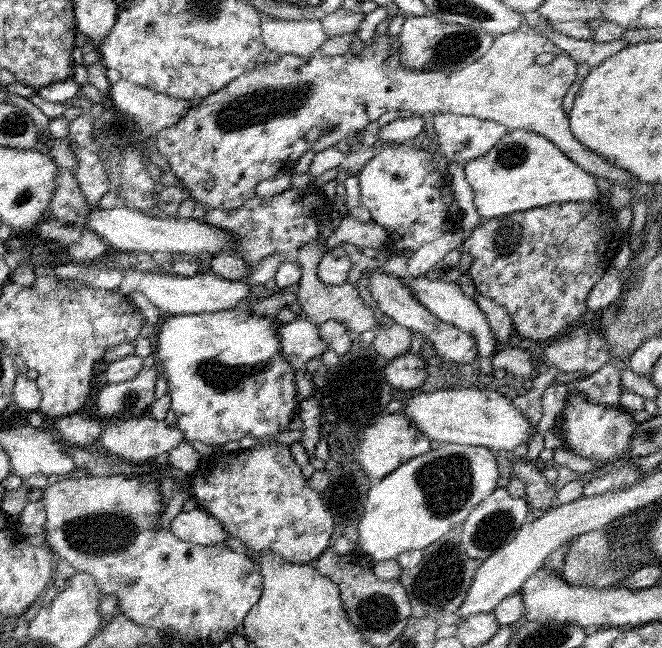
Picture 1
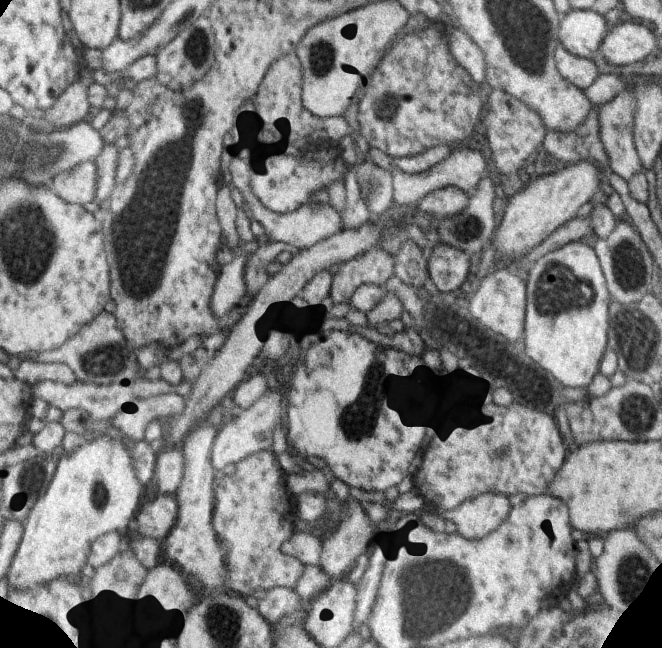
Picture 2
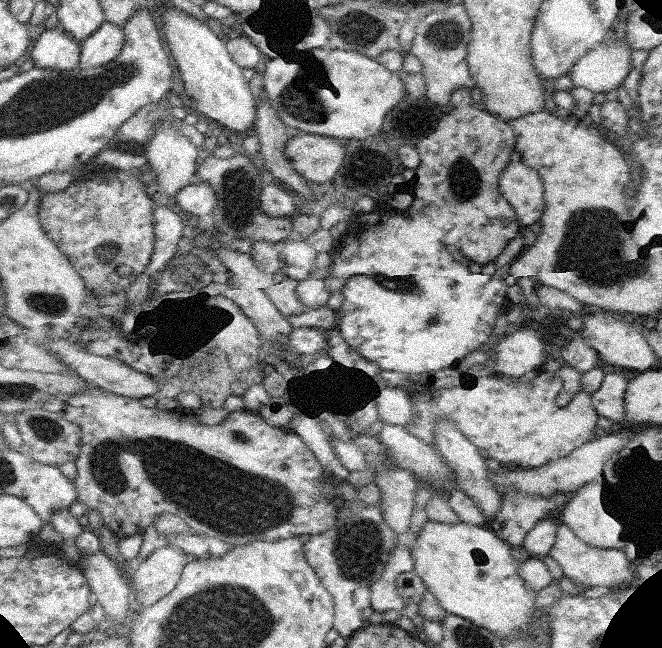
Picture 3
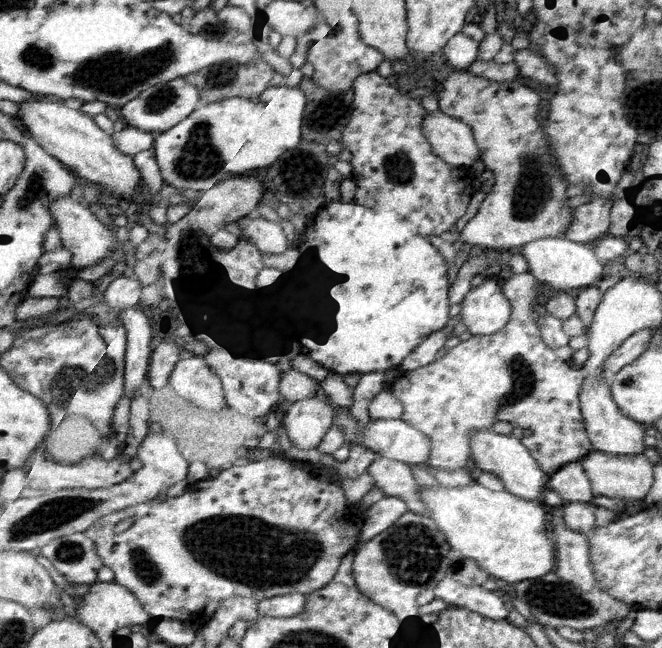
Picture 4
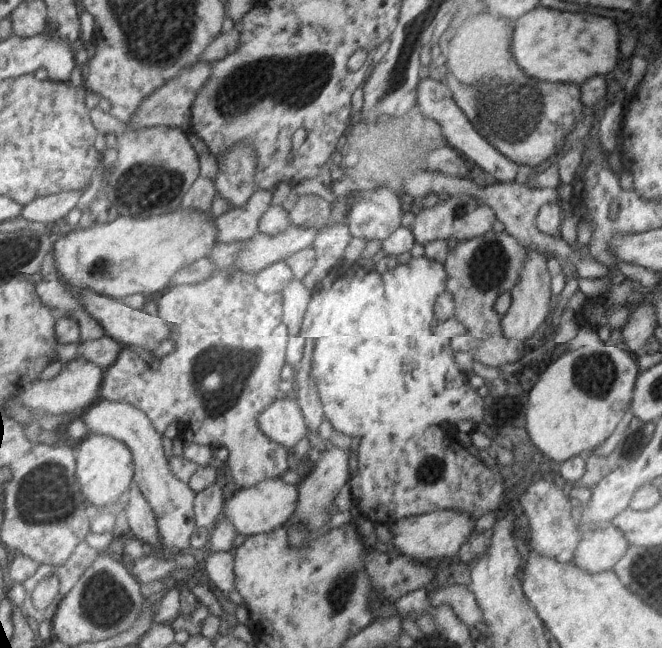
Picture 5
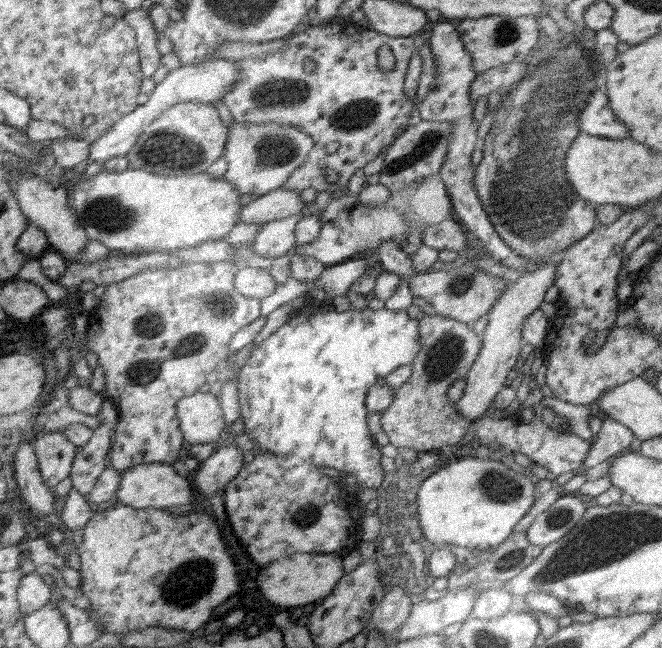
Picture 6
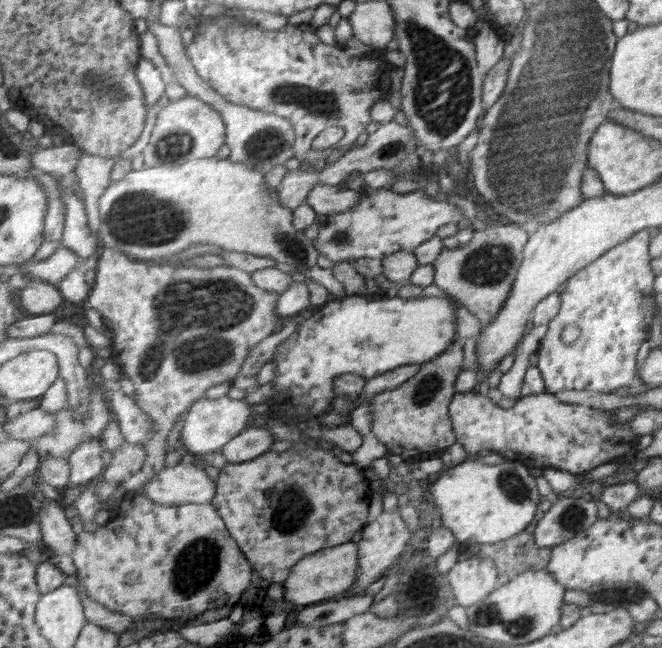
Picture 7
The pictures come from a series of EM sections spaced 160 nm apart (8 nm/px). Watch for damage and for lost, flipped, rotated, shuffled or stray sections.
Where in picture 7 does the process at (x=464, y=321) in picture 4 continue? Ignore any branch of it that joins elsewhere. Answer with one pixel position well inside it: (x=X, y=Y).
(x=214, y=423)

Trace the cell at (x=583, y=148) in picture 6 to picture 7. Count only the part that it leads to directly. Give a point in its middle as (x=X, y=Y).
(x=626, y=162)

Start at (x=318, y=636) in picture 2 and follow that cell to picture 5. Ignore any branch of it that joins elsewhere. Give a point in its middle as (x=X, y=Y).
(x=258, y=509)

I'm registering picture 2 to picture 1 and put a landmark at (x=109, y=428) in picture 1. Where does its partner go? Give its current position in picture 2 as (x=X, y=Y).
(x=341, y=549)

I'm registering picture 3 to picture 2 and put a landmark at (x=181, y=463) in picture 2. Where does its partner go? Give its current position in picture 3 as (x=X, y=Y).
(x=463, y=488)

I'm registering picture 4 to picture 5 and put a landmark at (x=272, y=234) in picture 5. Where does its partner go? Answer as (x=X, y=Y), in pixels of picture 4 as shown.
(x=349, y=442)

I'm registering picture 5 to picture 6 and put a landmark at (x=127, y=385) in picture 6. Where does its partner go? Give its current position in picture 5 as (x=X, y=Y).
(x=214, y=419)

